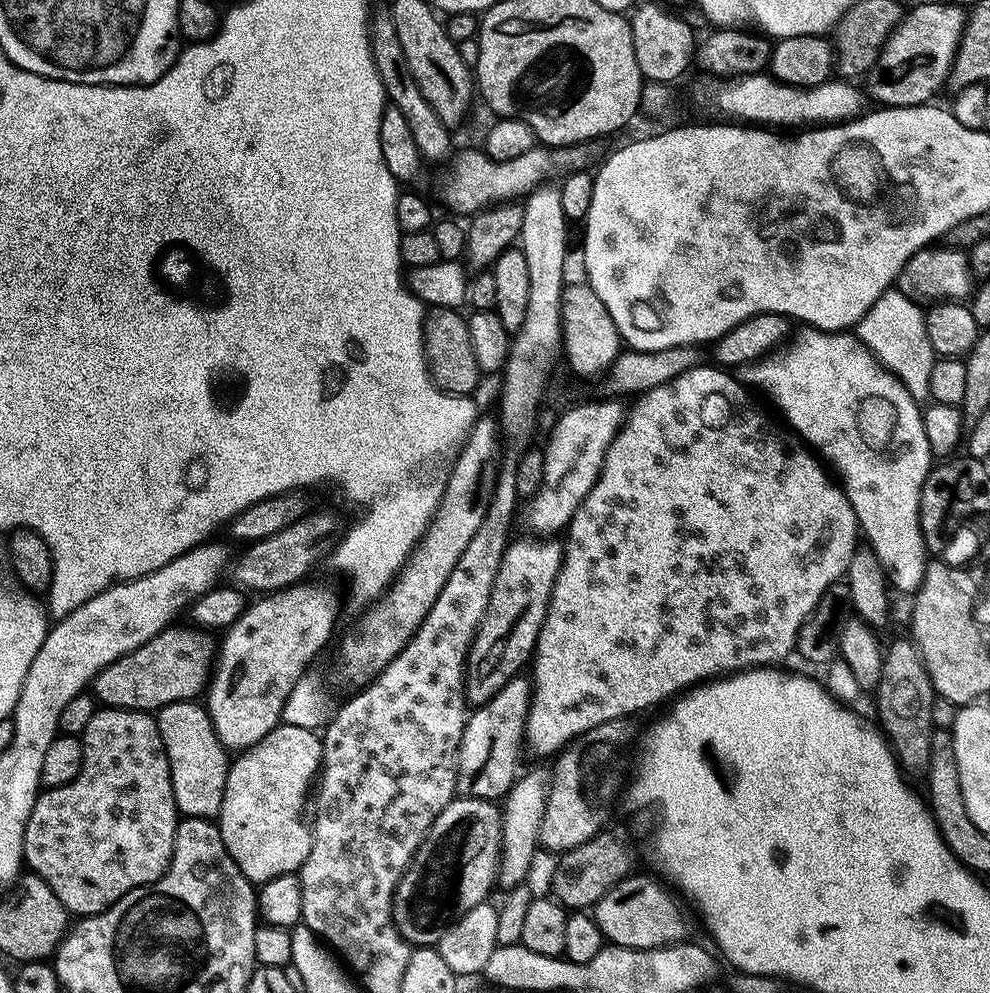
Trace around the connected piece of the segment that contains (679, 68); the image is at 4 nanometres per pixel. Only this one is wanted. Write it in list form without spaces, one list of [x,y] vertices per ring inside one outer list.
[[[637,3],[630,12],[632,37],[634,38],[634,58],[638,58],[638,70],[644,75],[645,81],[654,84],[671,85],[689,67],[694,64],[694,53],[698,43],[697,37],[692,37],[692,28],[680,16],[675,16],[668,8],[660,4]]]

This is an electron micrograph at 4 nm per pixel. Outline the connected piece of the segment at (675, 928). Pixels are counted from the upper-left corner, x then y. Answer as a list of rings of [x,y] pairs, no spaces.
[[[629,874],[616,883],[613,888],[606,890],[606,894],[602,894],[602,898],[591,909],[590,915],[595,920],[598,930],[602,930],[605,941],[609,945],[617,944],[630,950],[667,948],[670,944],[687,941],[689,939],[687,910],[689,911],[689,909],[682,903],[681,897],[655,875],[652,875],[653,877],[636,875]]]

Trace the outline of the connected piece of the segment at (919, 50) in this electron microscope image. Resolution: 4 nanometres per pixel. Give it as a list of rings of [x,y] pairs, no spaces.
[[[920,4],[909,12],[907,9],[898,27],[890,33],[887,42],[882,46],[874,66],[863,77],[862,84],[865,84],[863,87],[867,95],[871,99],[873,96],[877,105],[889,108],[912,108],[915,104],[929,103],[933,99],[932,95],[948,83],[950,68],[964,33],[965,21],[965,9],[960,9],[956,4]]]

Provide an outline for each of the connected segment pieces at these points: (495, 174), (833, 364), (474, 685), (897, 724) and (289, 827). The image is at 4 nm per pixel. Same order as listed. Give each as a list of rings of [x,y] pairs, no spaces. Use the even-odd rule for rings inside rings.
[[[537,146],[526,150],[519,158],[510,158],[510,162],[491,160],[483,150],[468,148],[465,152],[457,151],[451,157],[452,173],[440,184],[440,196],[456,212],[475,214],[485,208],[501,202],[512,202],[517,198],[527,197],[529,192],[539,188],[549,179],[552,164],[561,164],[564,170],[580,170],[588,160],[589,149],[584,146],[570,148],[547,148]],[[456,156],[456,157],[455,157]]]
[[[811,326],[801,329],[797,336],[795,333],[767,356],[739,365],[734,375],[749,389],[761,388],[788,419],[787,427],[829,465],[832,463],[836,467],[835,475],[842,481],[859,531],[863,539],[864,536],[868,539],[865,540],[867,547],[884,567],[889,585],[895,591],[897,588],[900,592],[915,593],[930,563],[930,552],[924,547],[924,535],[920,529],[920,495],[934,463],[930,442],[926,442],[921,405],[916,403],[903,382],[885,368],[851,331],[821,332]]]
[[[532,538],[536,540],[516,540],[509,543],[502,554],[502,562],[498,566],[498,574],[494,578],[494,588],[488,599],[484,617],[476,627],[472,644],[468,647],[468,655],[464,662],[464,699],[469,705],[485,704],[512,677],[521,675],[520,668],[531,661],[536,651],[536,639],[542,630],[542,622],[546,618],[548,604],[552,600],[554,578],[564,561],[564,549],[556,538]]]
[[[911,639],[896,640],[889,648],[887,645],[882,674],[880,681],[876,683],[874,695],[876,712],[880,715],[879,727],[892,746],[892,753],[896,755],[899,767],[908,774],[927,773],[934,731],[932,711],[937,694],[930,682],[924,660]]]
[[[284,722],[237,756],[240,757],[235,757],[228,769],[218,817],[222,842],[230,858],[253,886],[270,882],[278,874],[299,873],[312,845],[304,807],[309,807],[310,793],[322,768],[323,741],[319,733]]]

